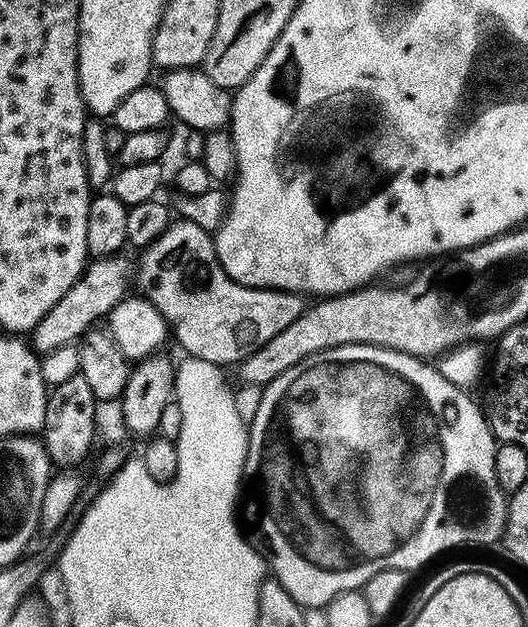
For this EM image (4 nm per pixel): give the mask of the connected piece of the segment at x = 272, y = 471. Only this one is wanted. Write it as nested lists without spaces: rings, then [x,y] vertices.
[[[349,344],[302,358],[293,364],[293,368],[268,382],[262,391],[261,404],[257,404],[247,436],[245,478],[248,483],[251,481],[251,498],[255,501],[255,519],[251,522],[249,541],[263,555],[266,569],[279,581],[281,588],[297,600],[299,606],[326,608],[341,592],[360,589],[369,576],[382,570],[397,568],[414,572],[430,558],[454,546],[491,546],[498,538],[500,541],[504,537],[509,498],[500,490],[495,479],[493,460],[497,439],[487,425],[480,403],[476,399],[475,403],[464,387],[445,380],[445,376],[430,361],[380,346]]]

